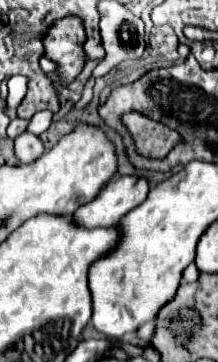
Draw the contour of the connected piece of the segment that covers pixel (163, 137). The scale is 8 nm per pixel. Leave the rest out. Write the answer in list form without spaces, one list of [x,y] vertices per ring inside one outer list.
[[[136,111],[124,113],[122,123],[130,131],[136,151],[146,159],[164,159],[182,141],[178,131]]]

